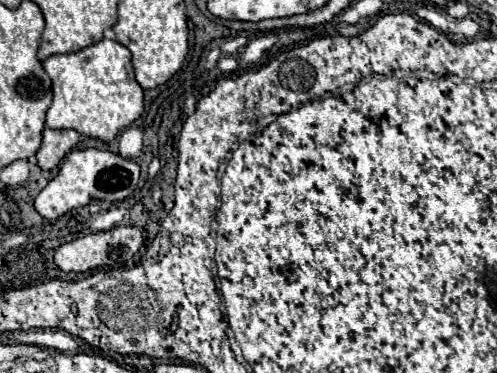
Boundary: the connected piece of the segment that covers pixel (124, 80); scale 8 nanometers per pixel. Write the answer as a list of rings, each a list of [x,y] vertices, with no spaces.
[[[102,39],[76,53],[52,55],[42,65],[52,79],[54,93],[46,113],[46,127],[50,129],[74,129],[80,135],[108,143],[144,111],[144,91],[134,77],[130,53],[114,39]]]

